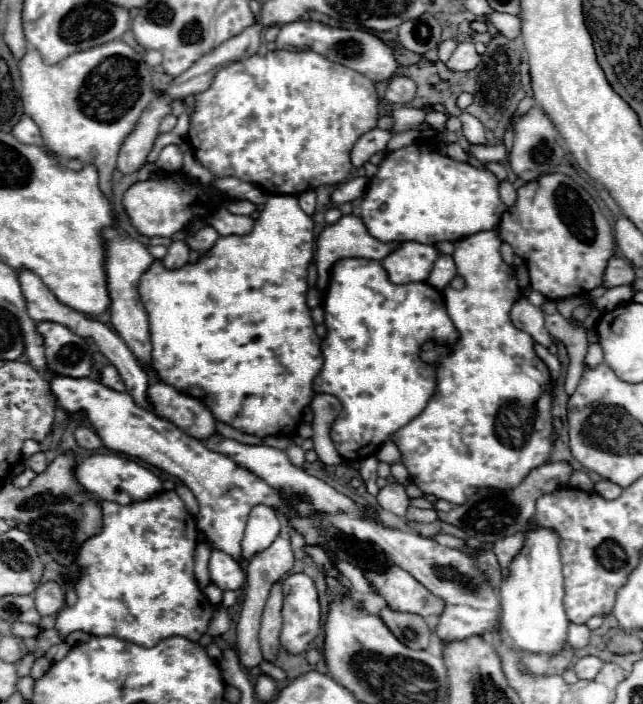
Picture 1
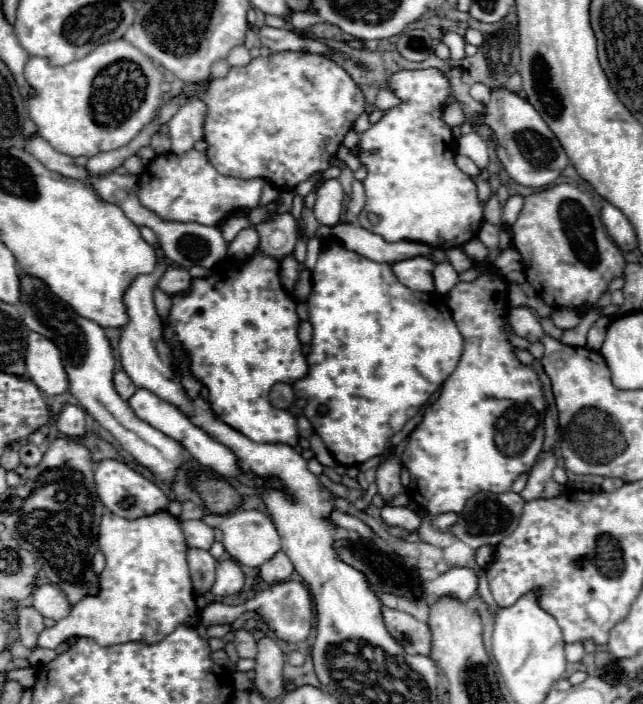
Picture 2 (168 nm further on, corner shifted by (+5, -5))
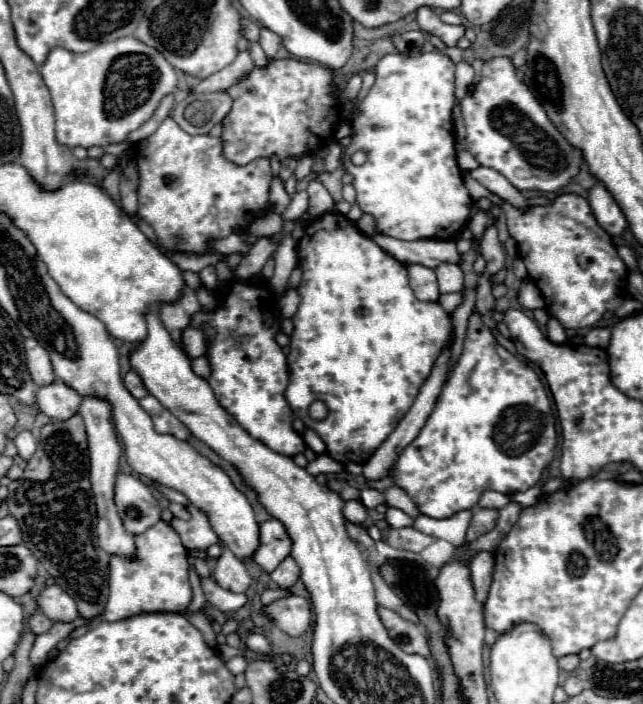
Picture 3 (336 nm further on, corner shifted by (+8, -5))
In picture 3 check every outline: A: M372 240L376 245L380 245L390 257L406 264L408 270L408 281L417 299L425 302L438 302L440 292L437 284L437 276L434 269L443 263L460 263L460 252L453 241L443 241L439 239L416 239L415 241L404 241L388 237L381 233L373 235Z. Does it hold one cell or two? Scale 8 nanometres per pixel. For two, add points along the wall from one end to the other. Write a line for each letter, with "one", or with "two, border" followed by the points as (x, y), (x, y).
A: two, border (406, 265), (420, 263), (433, 270)

